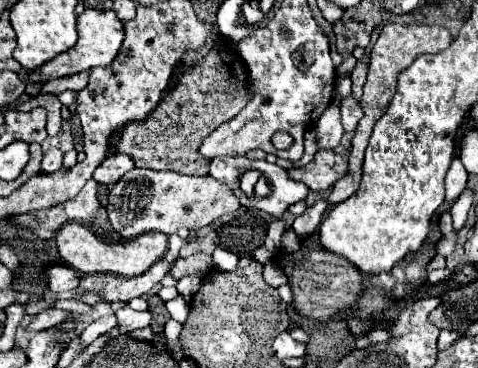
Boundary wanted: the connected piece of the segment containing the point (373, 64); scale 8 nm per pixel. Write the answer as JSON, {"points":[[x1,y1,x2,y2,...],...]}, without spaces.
{"points":[[393,23,393,25,385,25,373,51,371,51,371,59,369,59,369,73,367,73,367,83,363,87,363,97,361,97,361,107,365,111,363,119,359,121,357,129,355,129,355,137,353,137,353,143,351,143,351,151,349,151,349,175,341,181,341,187,333,187,329,197,327,197,327,203,329,205,337,205,345,199,349,199,357,187,359,187,359,181,361,181,361,175,363,175,363,155,365,155,365,149,367,149,367,143,369,143,369,137,371,137,371,131,373,131,373,125,381,119,381,115,387,111,389,107,389,101,391,97,395,95,395,87,397,87,397,75,407,69,415,59,417,55,421,53,439,53,443,49,447,49,451,45,453,37,451,33,445,29,445,27,439,27,439,25,405,25,405,23]]}

